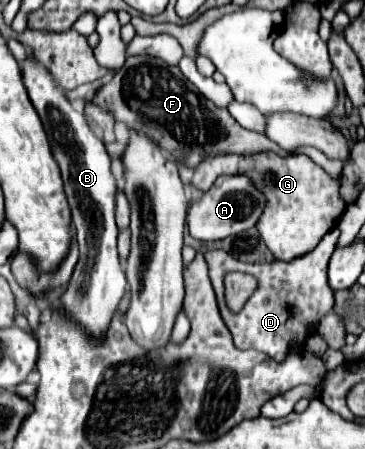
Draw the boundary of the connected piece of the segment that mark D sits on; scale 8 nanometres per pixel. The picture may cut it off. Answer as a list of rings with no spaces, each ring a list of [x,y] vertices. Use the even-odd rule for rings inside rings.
[[[330,230],[322,242],[308,254],[294,258],[290,262],[270,262],[270,264],[246,264],[234,260],[224,250],[206,252],[206,262],[210,268],[210,280],[216,290],[220,314],[234,336],[234,346],[240,350],[254,348],[268,354],[272,360],[282,362],[290,348],[300,348],[310,330],[316,326],[318,318],[330,312],[334,304],[334,292],[326,282],[328,260],[336,248],[340,230]],[[228,272],[246,272],[252,274],[258,282],[258,290],[248,298],[240,312],[232,312],[224,296],[224,278]]]

